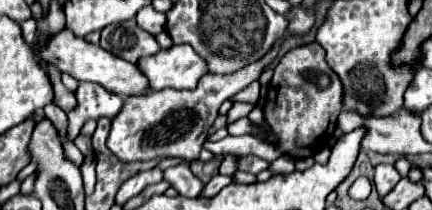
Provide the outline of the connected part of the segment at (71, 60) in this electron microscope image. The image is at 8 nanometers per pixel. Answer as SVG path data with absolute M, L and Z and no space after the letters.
M61 30L59 34L55 34L39 54L47 62L55 64L61 72L71 74L75 80L101 84L105 90L113 90L113 94L121 94L123 98L141 96L141 94L149 92L149 80L139 70L139 66L113 56L111 52L103 50L101 46L89 44L85 38L77 38L75 34L71 34L71 30Z

